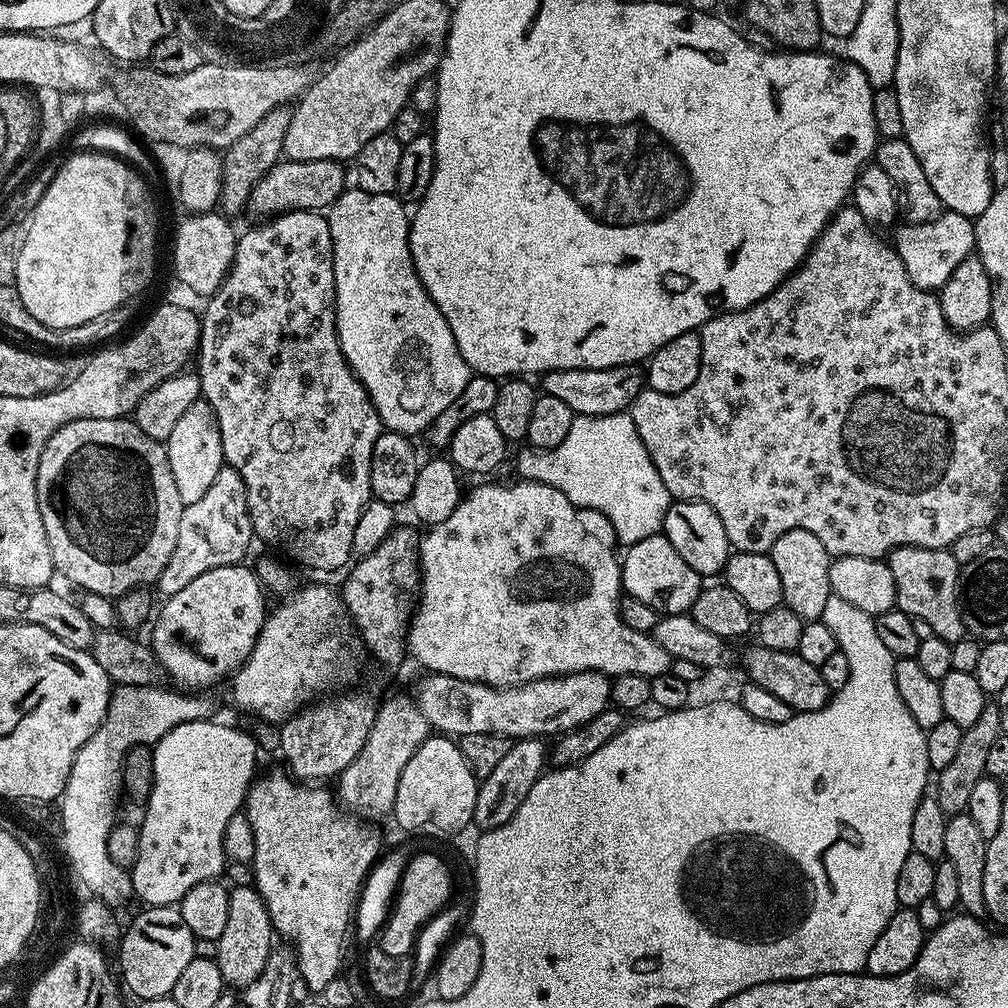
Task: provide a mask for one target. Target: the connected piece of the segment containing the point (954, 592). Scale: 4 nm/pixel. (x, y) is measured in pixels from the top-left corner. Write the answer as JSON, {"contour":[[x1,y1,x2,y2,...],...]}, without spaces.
{"contour":[[906,546,895,548,888,553,890,574,894,574,896,587,896,608,919,622,933,636,942,638,947,644,957,644,965,639,966,633,960,603,958,602,958,582,960,563,947,548,919,548]]}

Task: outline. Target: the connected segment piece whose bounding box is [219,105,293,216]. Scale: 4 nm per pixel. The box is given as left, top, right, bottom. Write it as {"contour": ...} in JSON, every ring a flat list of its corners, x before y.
{"contour":[[291,105,275,107,262,118,261,122,258,122,257,126,254,126,253,130,247,131,238,142,225,149,222,156,223,178,219,201,219,207,225,215,235,216,234,214,245,211,254,186,276,163,280,162,286,133,290,128,290,119,293,118,292,109]]}

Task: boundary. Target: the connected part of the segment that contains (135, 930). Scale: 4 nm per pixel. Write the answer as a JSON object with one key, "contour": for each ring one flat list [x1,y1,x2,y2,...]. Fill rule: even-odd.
{"contour":[[148,906,131,917,132,925,125,927,120,948,120,972,122,984,141,1001,159,1000,171,997,174,982,182,975,182,970,190,966,196,954,196,937,190,926,182,922,182,914,176,906],[143,910,145,912,143,912],[124,975,124,980,123,976]]}

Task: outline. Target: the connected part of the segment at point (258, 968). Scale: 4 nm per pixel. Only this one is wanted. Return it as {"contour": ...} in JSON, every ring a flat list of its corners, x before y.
{"contour":[[253,885,231,887,228,894,229,911,225,929,216,941,215,961,222,970,225,983,232,988,242,990,260,976,265,962,274,946,272,928,274,921,269,918,265,902,257,894]]}

